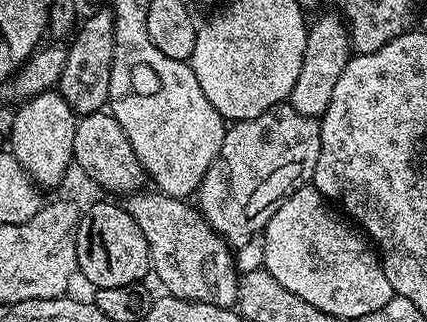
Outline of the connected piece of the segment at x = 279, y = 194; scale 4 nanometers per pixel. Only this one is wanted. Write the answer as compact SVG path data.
M280 104L274 106L271 110L267 110L261 116L256 118L250 118L244 122L234 123L228 129L227 135L223 138L223 143L221 144L221 152L217 157L215 157L215 163L207 169L206 174L203 176L202 182L199 183L199 189L197 191L197 209L203 213L205 220L214 229L218 230L224 238L227 239L228 243L232 247L238 248L238 246L243 246L251 237L258 235L263 229L267 227L267 221L273 216L273 212L277 212L277 208L282 204L282 202L294 192L294 190L299 190L303 186L308 185L314 179L315 169L317 168L317 156L321 156L321 132L319 131L320 119L318 117L302 114L292 107L290 104Z

